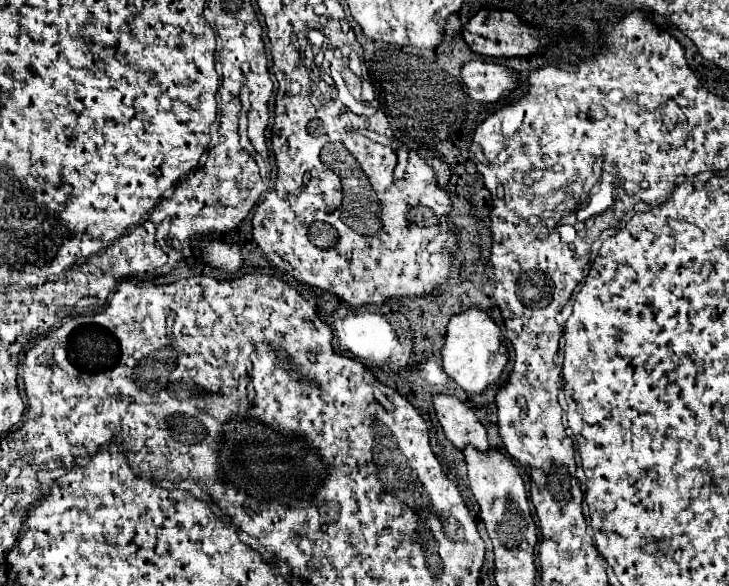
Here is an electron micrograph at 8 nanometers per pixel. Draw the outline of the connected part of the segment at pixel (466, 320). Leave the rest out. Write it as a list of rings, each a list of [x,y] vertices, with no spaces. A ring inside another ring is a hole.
[[[468,309],[464,313],[454,315],[446,329],[448,333],[442,347],[446,375],[452,381],[456,381],[466,393],[484,393],[492,383],[496,383],[502,377],[502,371],[510,359],[510,353],[502,341],[500,327],[484,311]]]

